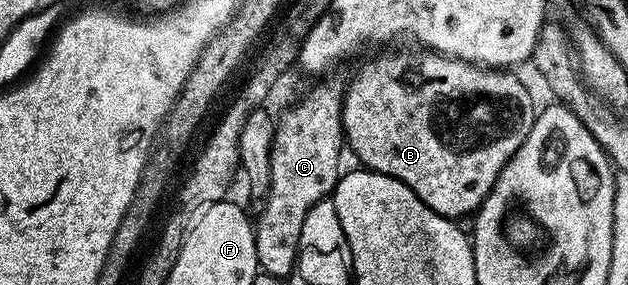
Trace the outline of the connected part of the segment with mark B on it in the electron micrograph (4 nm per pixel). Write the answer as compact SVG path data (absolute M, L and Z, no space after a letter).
M415 50L396 51L393 55L384 55L381 59L374 60L369 67L362 68L352 81L350 79L344 93L342 118L346 147L364 162L361 164L367 170L377 171L402 181L425 205L434 209L434 213L445 215L447 219L456 221L461 218L459 215L471 216L479 209L480 202L490 193L498 173L502 173L502 169L508 164L510 157L514 157L514 153L522 145L522 141L526 141L526 137L536 120L538 107L532 104L532 95L528 92L527 85L511 70L477 67L474 63L452 59L449 55L439 55L436 51Z

